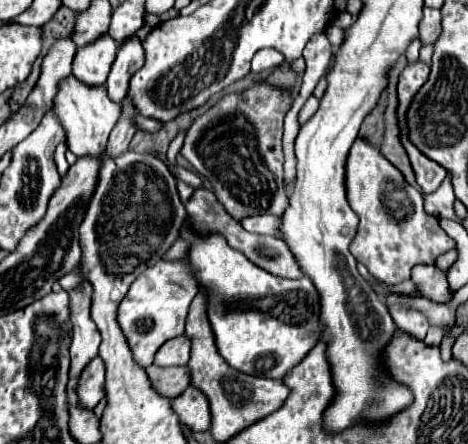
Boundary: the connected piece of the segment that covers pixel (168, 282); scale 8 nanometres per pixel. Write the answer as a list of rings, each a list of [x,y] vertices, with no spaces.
[[[158,260],[154,266],[144,270],[138,280],[130,286],[128,294],[120,302],[118,324],[124,332],[128,346],[132,348],[132,358],[142,368],[150,366],[156,350],[170,338],[184,334],[184,322],[192,298],[198,294],[198,284],[192,278],[188,260],[166,262]]]

